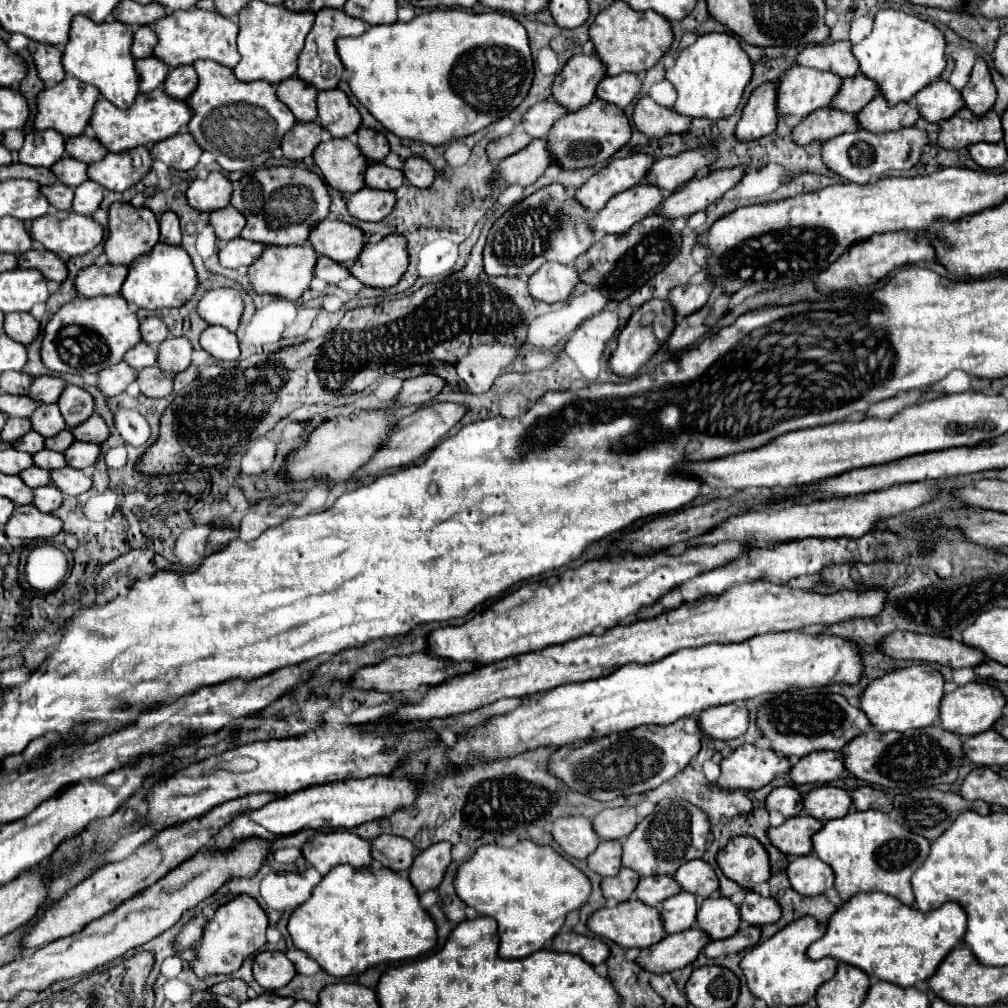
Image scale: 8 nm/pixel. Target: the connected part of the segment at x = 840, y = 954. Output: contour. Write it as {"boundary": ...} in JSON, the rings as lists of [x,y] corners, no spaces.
{"boundary":[[[864,893],[842,903],[826,925],[822,939],[808,947],[810,959],[834,957],[840,963],[866,971],[872,979],[912,987],[928,981],[946,955],[964,941],[968,917],[960,903],[948,901],[928,913],[908,907],[884,893]]]}

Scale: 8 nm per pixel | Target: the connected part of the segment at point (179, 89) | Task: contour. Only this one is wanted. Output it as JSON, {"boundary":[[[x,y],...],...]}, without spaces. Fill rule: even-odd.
{"boundary":[[[192,65],[174,67],[164,81],[164,89],[168,91],[168,95],[176,99],[188,99],[188,95],[192,95],[196,87],[198,87],[198,75]]]}

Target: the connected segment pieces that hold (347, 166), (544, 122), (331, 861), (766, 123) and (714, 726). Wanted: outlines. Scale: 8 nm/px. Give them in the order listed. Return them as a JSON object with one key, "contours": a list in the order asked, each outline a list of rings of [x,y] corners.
{"contours":[[[[330,139],[316,147],[314,161],[326,183],[342,193],[356,193],[364,187],[368,159],[350,139]]],[[[542,101],[530,107],[524,115],[524,129],[530,137],[546,137],[554,123],[568,113],[566,107],[562,107],[556,101]]],[[[348,831],[316,833],[304,845],[302,853],[322,875],[326,875],[332,867],[342,863],[350,863],[354,867],[372,865],[370,841]]],[[[766,81],[756,87],[742,111],[742,119],[736,127],[740,141],[752,141],[776,131],[778,125],[778,81]]],[[[728,703],[724,707],[710,707],[698,717],[700,729],[714,739],[734,739],[748,731],[748,707],[744,703]]]]}

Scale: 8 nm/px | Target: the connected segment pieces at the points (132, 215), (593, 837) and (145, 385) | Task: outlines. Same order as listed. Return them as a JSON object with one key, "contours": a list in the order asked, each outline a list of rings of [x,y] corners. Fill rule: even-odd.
{"contours":[[[[112,203],[110,235],[104,243],[108,263],[130,265],[130,261],[136,257],[152,251],[152,247],[158,243],[158,237],[158,219],[148,207]]],[[[582,815],[556,819],[552,827],[552,835],[558,841],[558,845],[570,857],[576,859],[586,859],[600,845],[600,837],[592,827],[592,819]]],[[[146,367],[138,371],[138,385],[146,397],[168,397],[174,387],[174,379],[160,367]]]]}

